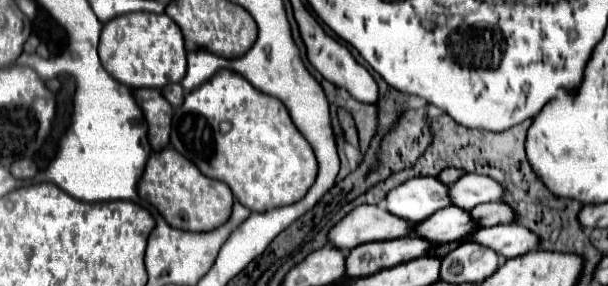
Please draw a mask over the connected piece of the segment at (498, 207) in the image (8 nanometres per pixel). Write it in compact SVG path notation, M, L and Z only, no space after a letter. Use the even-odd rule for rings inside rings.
M491 202L491 204L479 204L471 212L471 220L481 228L495 226L495 224L507 224L513 222L513 210L507 208L503 202Z

